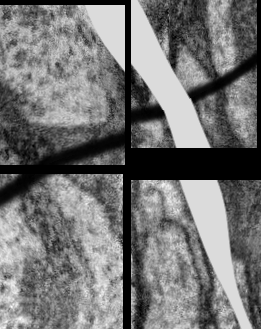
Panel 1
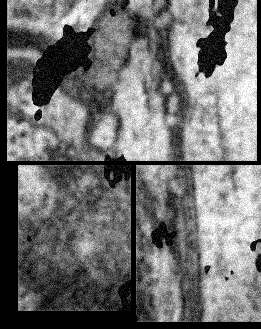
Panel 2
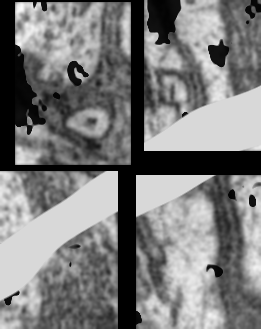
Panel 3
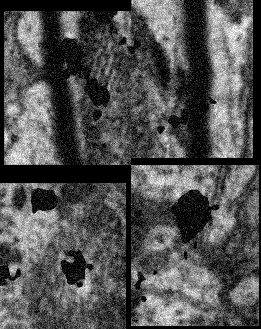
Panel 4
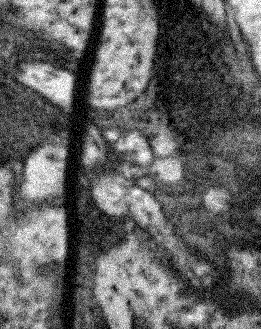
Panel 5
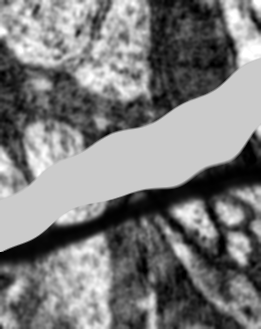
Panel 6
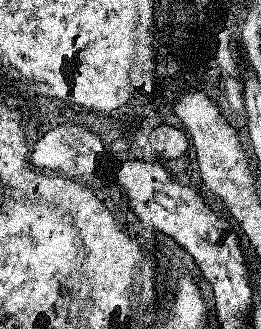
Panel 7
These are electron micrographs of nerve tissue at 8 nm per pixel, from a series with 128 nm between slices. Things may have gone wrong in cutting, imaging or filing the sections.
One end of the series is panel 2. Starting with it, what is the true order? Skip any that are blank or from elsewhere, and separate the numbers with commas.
2, 4, 3, 1, 7, 6, 5

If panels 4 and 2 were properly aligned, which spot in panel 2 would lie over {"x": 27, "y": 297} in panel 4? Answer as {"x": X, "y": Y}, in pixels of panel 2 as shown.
{"x": 22, "y": 264}

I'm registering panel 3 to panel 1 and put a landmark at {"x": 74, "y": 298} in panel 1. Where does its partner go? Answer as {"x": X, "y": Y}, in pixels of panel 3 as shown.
{"x": 88, "y": 313}

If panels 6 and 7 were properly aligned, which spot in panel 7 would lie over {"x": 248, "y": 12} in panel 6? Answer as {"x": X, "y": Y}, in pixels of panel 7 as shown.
{"x": 245, "y": 25}

